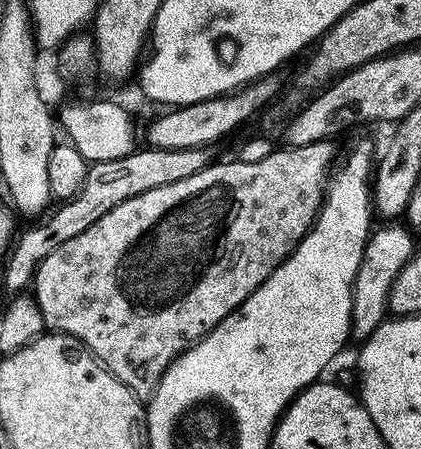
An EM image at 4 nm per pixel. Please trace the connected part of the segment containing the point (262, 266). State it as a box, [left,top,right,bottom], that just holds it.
[32,143,334,399]

